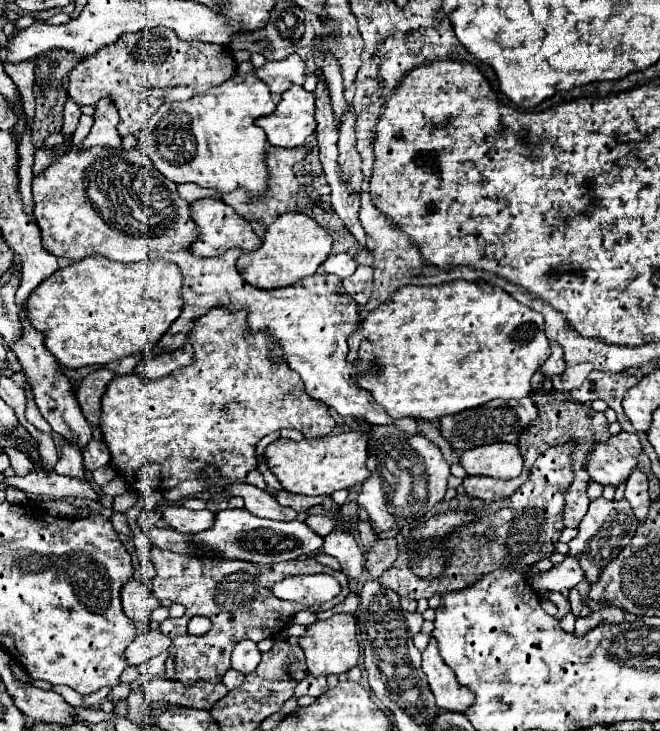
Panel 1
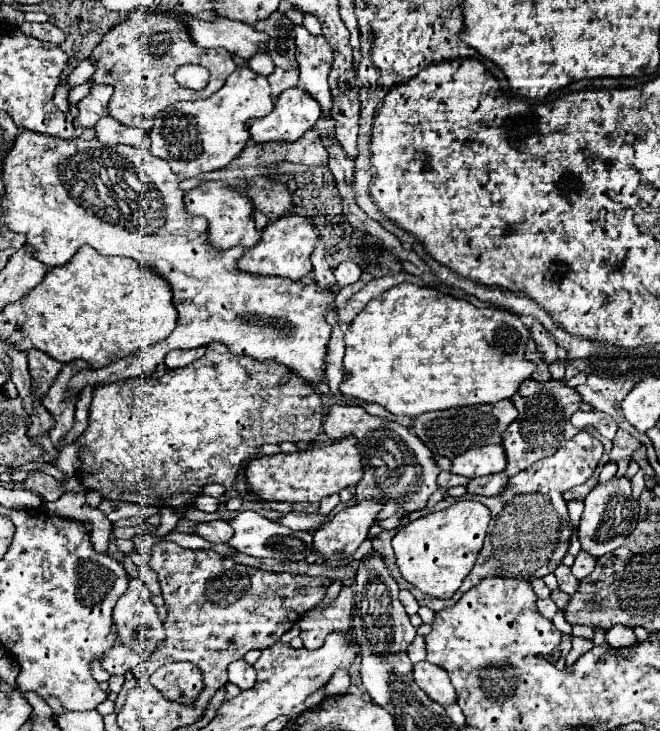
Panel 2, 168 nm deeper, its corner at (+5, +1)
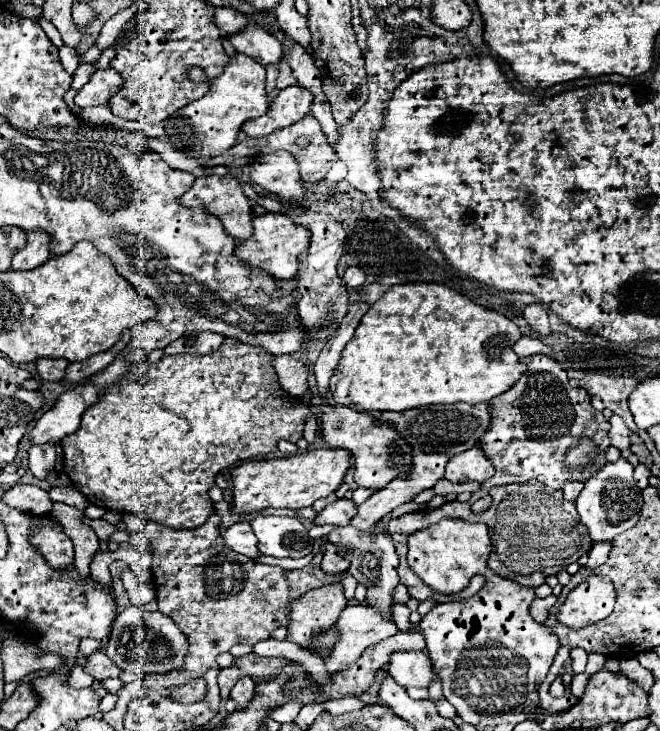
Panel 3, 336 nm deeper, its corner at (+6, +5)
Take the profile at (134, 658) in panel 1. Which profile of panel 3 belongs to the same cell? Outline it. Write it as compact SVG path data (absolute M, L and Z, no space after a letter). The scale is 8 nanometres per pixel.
M93 653L87 657L87 665L85 665L85 671L97 679L97 681L103 681L107 677L119 677L121 675L121 669L117 669L117 665L111 663L111 659L105 655L105 653Z

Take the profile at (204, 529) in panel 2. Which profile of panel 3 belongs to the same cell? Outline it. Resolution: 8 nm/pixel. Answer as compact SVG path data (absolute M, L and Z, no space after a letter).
M235 523L229 529L223 529L223 539L225 545L231 547L233 551L249 557L249 559L259 559L259 549L257 549L257 537L251 531L249 523Z

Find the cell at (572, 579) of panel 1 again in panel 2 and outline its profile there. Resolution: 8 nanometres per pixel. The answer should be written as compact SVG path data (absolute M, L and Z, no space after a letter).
M580 551L574 559L574 565L572 565L572 575L576 579L584 579L588 577L596 567L596 559L592 555L586 555L586 551Z

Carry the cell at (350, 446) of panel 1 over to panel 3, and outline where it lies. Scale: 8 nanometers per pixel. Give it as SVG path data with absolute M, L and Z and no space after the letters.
M313 449L291 457L241 463L231 471L233 481L231 507L239 515L257 513L269 507L273 509L309 507L317 499L337 491L349 467L351 467L351 455L345 449Z

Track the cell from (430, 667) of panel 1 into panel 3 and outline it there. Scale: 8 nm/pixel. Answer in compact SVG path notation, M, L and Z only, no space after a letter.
M395 651L389 655L387 673L401 687L429 687L435 679L431 661L423 651Z

